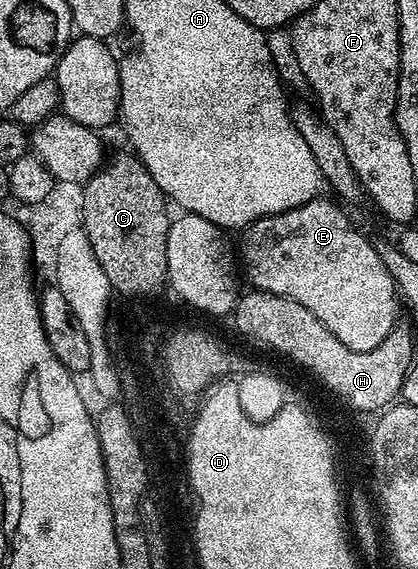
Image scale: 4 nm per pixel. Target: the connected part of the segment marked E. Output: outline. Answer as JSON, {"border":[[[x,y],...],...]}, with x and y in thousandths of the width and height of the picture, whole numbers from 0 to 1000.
{"border":[[[754,346],[742,357],[591,397],[574,438],[569,431],[579,480],[593,485],[605,510],[653,515],[732,540],[837,617],[895,617],[952,569],[950,501],[904,455],[897,429],[842,397],[801,351],[780,348]]]}

